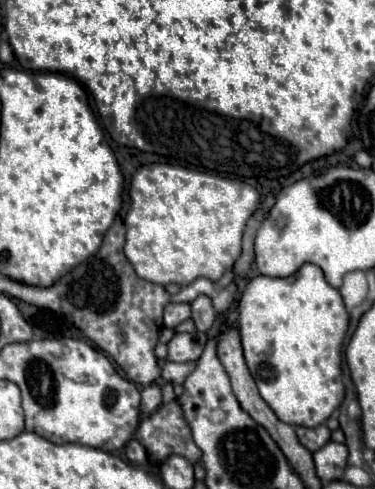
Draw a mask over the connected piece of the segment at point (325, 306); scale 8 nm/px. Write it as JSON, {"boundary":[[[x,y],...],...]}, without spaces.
{"boundary":[[[306,263],[290,277],[252,277],[238,311],[246,365],[262,399],[288,425],[322,425],[344,399],[340,363],[350,317],[338,289],[328,285],[318,265]]]}

